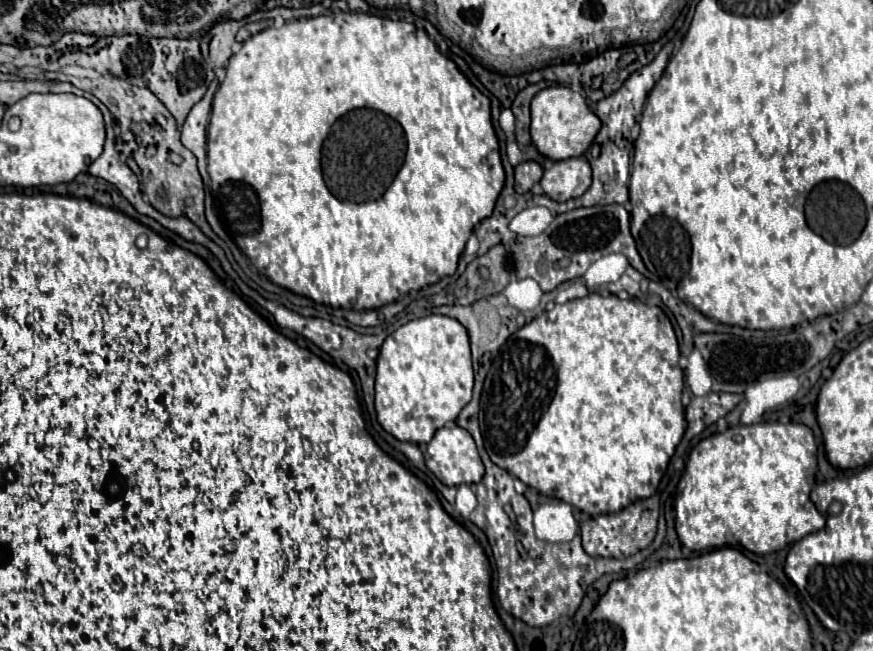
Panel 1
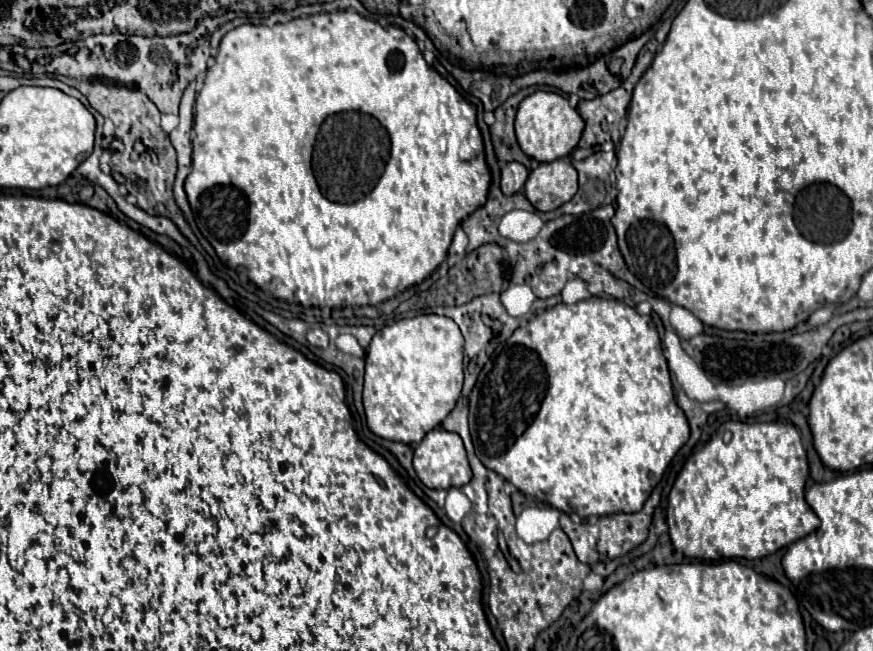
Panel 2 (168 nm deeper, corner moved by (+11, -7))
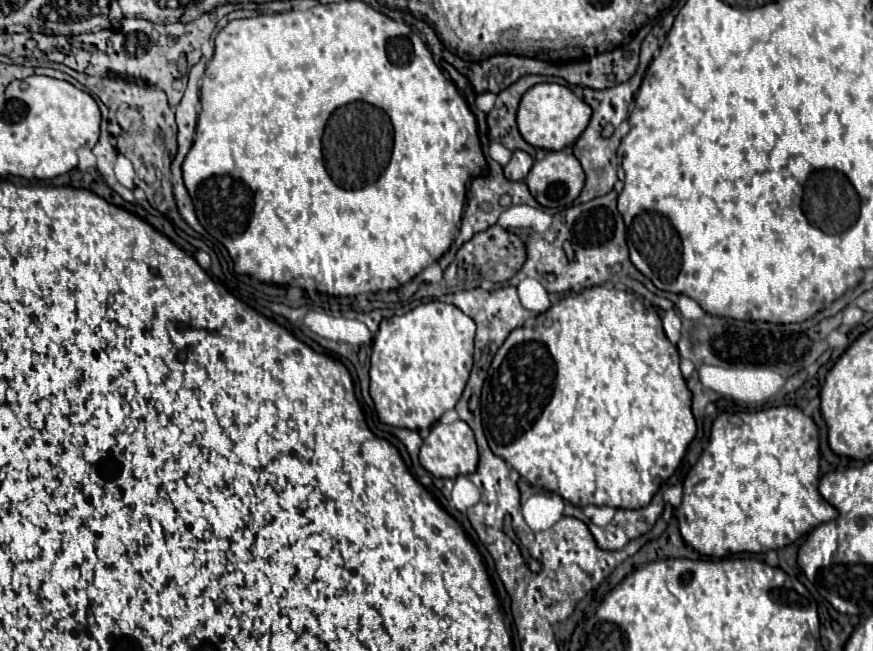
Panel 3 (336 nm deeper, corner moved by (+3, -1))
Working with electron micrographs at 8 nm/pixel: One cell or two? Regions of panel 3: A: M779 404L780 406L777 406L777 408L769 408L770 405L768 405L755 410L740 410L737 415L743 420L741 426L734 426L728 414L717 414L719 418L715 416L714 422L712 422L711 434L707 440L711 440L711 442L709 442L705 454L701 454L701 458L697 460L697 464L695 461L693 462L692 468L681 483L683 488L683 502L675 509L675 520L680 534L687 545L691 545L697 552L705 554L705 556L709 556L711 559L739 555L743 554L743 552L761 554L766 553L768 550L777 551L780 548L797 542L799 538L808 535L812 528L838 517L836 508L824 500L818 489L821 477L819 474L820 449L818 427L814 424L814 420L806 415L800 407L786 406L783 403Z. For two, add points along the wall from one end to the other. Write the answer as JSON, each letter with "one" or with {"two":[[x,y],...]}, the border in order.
{"A":"one"}

